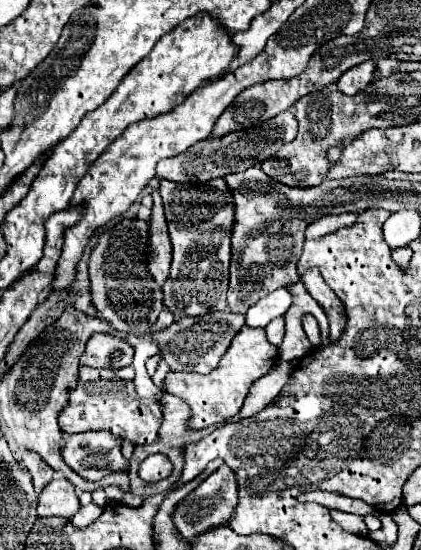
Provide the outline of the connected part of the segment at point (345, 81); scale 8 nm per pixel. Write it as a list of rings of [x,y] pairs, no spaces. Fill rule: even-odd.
[[[363,62],[359,66],[353,66],[351,70],[347,70],[347,74],[343,74],[337,82],[339,92],[347,94],[347,96],[355,96],[355,94],[363,94],[365,88],[369,86],[369,82],[373,80],[373,72],[375,72],[375,62]]]

